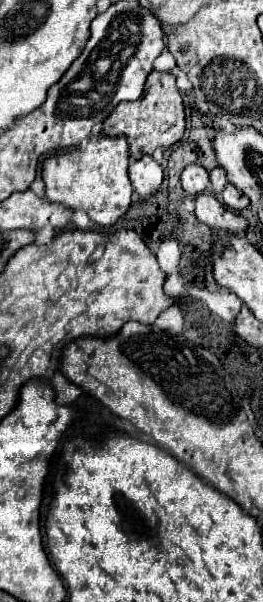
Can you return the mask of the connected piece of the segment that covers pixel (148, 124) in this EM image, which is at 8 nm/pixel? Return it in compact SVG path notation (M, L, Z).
M152 71L146 81L146 91L136 101L120 103L110 117L104 121L104 135L124 135L130 143L130 155L134 159L140 159L146 153L154 153L154 149L162 147L168 149L174 143L178 143L186 129L186 113L184 113L184 101L176 87L176 77L162 71Z

